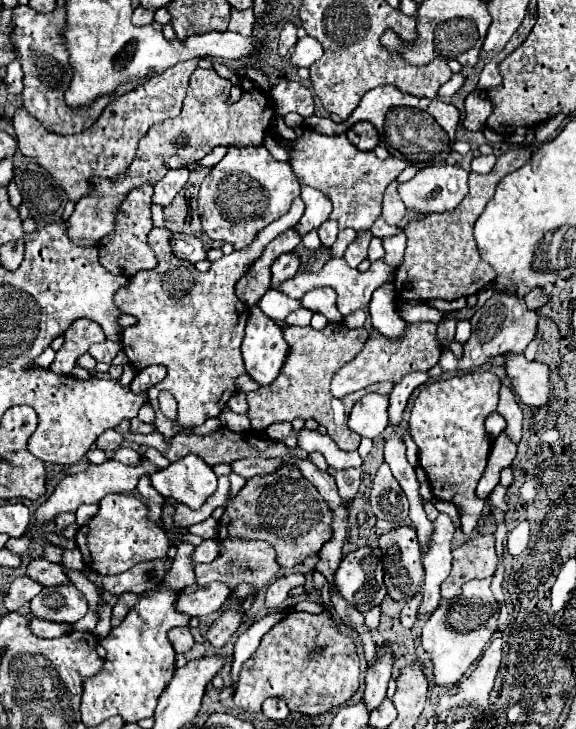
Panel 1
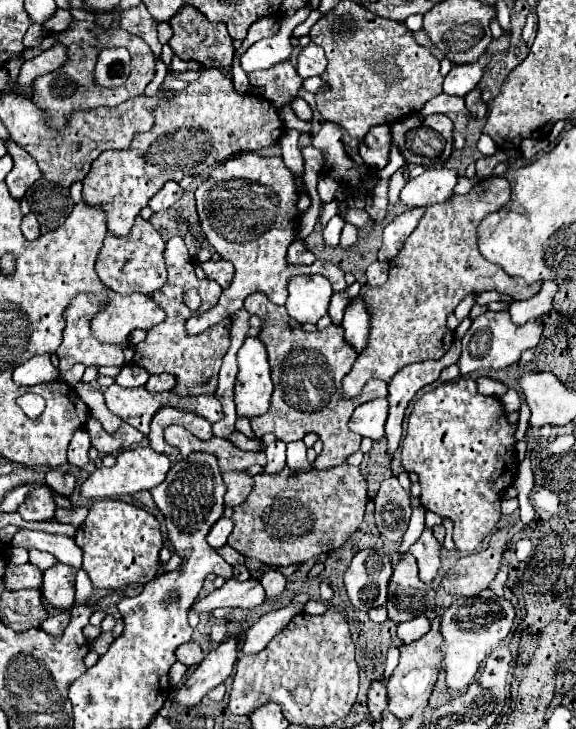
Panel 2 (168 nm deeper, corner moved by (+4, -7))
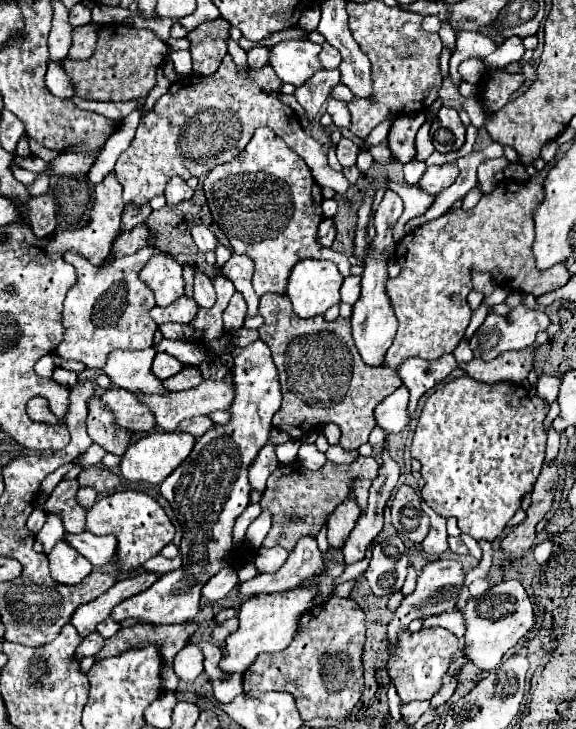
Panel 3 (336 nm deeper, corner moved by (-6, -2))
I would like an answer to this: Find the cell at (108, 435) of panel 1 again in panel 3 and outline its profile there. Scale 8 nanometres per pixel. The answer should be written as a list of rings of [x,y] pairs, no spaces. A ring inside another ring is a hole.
[[[110,388],[98,398],[114,414],[116,424],[132,434],[150,432],[156,426],[150,410],[146,410],[146,406],[142,406],[128,390]]]

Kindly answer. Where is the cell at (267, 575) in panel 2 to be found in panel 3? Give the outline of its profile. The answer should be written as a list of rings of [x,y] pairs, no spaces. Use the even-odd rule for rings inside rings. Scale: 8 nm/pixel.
[[[280,546],[276,548],[260,548],[256,554],[254,554],[254,566],[260,570],[260,572],[268,572],[268,574],[274,574],[282,568],[282,564],[286,562],[288,558],[288,552],[282,550]]]

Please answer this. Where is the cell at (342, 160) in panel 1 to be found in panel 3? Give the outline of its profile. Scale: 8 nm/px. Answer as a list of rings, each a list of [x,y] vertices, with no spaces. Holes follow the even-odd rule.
[[[328,98],[326,110],[328,110],[328,114],[332,116],[334,126],[338,126],[338,128],[350,128],[352,122],[350,122],[350,112],[346,110],[346,102],[340,102],[340,100],[334,100],[334,98]]]

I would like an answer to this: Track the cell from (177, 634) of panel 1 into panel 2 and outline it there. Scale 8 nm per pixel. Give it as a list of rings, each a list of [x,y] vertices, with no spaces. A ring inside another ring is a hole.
[[[188,641],[188,643],[184,643],[184,645],[178,647],[176,657],[178,657],[180,663],[184,663],[184,665],[188,665],[188,667],[194,667],[194,665],[202,663],[202,659],[204,659],[204,651],[200,649],[198,643]]]

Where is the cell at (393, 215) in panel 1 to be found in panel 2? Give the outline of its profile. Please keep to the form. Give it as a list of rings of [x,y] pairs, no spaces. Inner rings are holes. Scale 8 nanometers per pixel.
[[[398,169],[398,171],[392,175],[392,179],[390,179],[390,203],[396,203],[396,201],[398,201],[400,189],[402,189],[404,183],[406,183],[406,177],[404,177],[402,173],[404,173],[404,169]]]

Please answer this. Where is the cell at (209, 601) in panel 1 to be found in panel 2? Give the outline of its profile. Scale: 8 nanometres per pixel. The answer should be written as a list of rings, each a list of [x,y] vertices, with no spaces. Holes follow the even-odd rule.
[[[228,579],[224,587],[216,589],[204,599],[198,599],[192,609],[196,613],[212,613],[218,607],[240,607],[240,609],[252,609],[260,603],[264,603],[264,587],[258,579],[248,579],[244,583],[236,579]]]

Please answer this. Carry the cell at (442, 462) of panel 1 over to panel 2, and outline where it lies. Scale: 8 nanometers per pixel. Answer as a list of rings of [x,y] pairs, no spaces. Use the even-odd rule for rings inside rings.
[[[474,379],[442,383],[414,403],[402,441],[402,467],[418,475],[422,507],[452,519],[454,543],[462,553],[476,551],[502,517],[502,493],[518,473],[514,433],[516,423],[508,421],[500,399],[480,395]]]

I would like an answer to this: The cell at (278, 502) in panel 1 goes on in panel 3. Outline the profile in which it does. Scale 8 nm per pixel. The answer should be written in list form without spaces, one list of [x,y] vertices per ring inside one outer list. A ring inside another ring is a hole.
[[[356,458],[350,464],[334,464],[326,462],[320,470],[308,470],[298,464],[278,466],[274,474],[268,478],[266,490],[262,494],[260,506],[272,514],[272,528],[266,534],[262,548],[282,546],[284,550],[292,552],[296,542],[304,536],[318,536],[318,532],[326,526],[330,514],[354,492],[356,504],[366,512],[368,488],[378,476],[378,462],[374,458]]]

